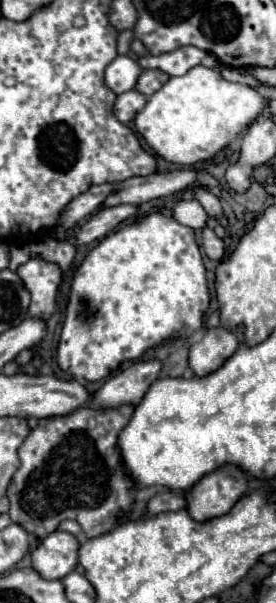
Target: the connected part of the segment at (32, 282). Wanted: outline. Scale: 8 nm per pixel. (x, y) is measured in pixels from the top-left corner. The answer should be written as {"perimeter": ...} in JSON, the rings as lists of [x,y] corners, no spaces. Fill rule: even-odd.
{"perimeter":[[[34,256],[22,266],[18,266],[16,272],[32,294],[28,314],[34,318],[48,320],[56,308],[56,294],[58,294],[58,282],[62,280],[62,270],[58,268],[58,264]]]}

